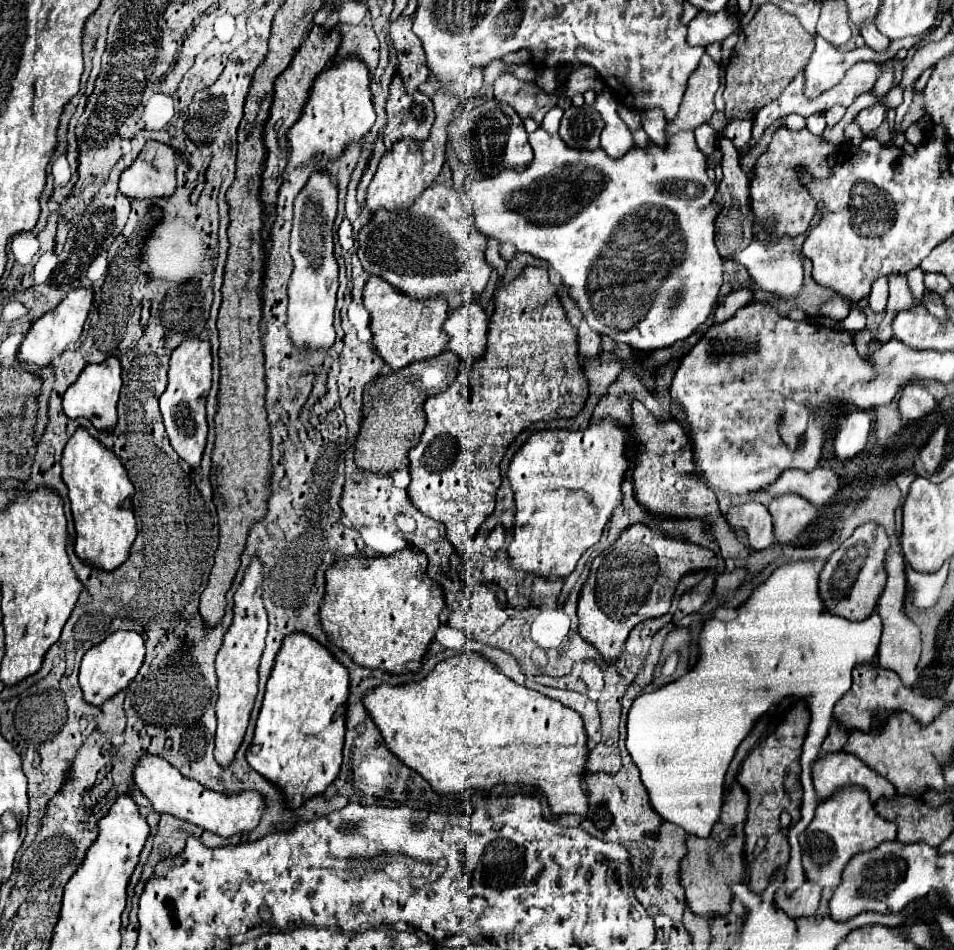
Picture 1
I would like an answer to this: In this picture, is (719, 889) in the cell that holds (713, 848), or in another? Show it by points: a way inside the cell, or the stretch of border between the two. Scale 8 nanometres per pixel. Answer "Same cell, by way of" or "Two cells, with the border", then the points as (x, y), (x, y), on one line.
Same cell, by way of (719, 866)

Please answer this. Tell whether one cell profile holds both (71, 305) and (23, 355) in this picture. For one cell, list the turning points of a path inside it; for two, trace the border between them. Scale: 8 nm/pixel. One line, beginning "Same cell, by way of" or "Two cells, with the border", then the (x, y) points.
Same cell, by way of (47, 343)

